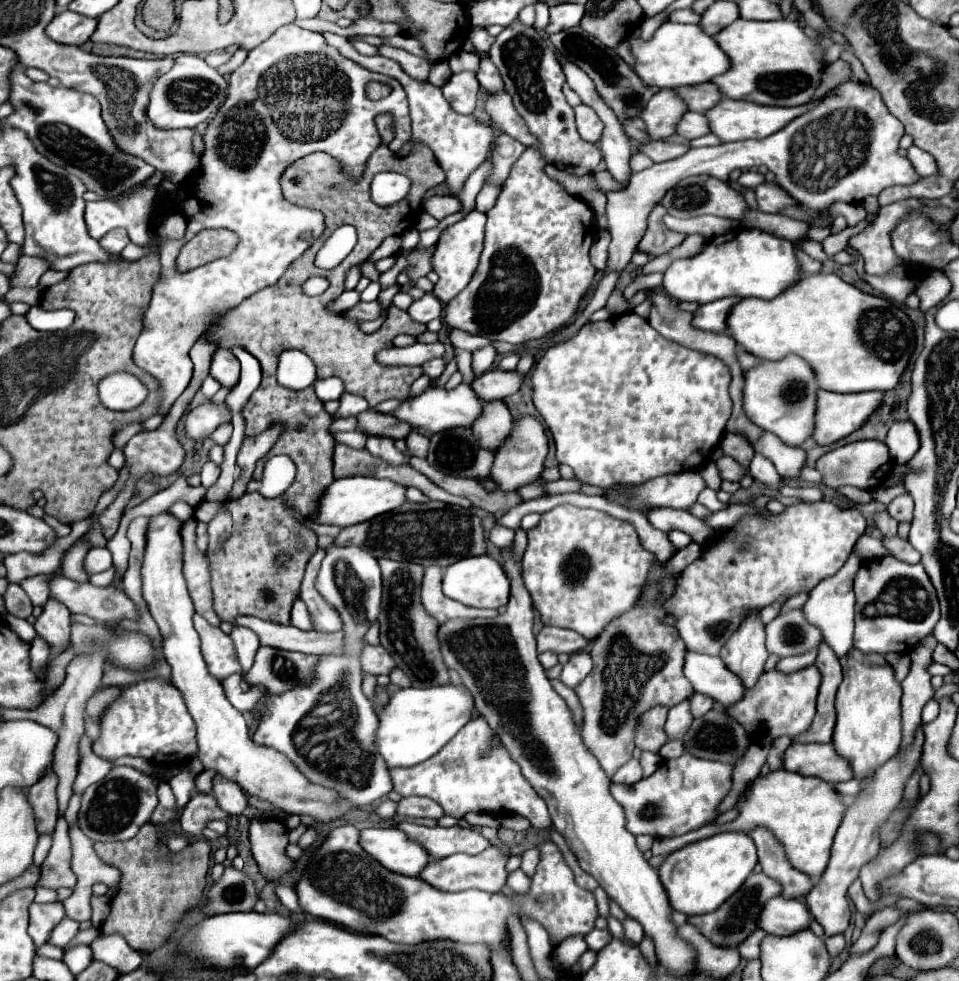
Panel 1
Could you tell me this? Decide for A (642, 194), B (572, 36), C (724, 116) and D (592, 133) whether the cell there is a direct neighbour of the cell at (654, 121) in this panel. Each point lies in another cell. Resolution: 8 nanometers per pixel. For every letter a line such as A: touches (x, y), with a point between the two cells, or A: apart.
A: apart
B: touches (645, 104)
C: apart
D: apart

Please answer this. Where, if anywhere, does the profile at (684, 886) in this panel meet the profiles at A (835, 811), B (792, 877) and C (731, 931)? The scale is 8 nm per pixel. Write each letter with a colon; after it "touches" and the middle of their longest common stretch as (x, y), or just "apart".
A: touches (736, 831)
B: touches (754, 846)
C: touches (724, 901)

